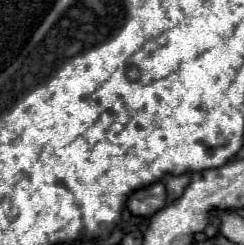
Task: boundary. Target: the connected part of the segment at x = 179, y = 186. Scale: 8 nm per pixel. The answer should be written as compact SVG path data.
M181 174L181 176L167 176L165 178L165 188L167 188L167 200L169 202L173 202L173 200L177 200L183 192L185 192L185 188L189 186L189 182L191 182L191 176L189 174Z

